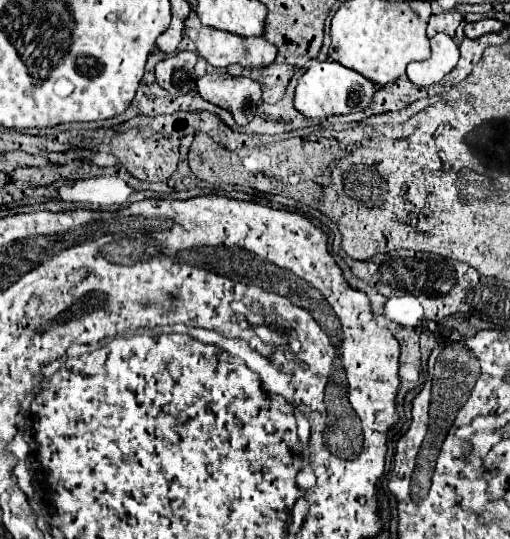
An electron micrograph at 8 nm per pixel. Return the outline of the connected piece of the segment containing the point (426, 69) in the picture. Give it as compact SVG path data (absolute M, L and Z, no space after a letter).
M436 34L430 40L430 48L432 48L432 56L428 60L412 62L408 64L408 70L406 70L408 80L418 88L438 84L456 66L460 58L456 40L448 38L446 34Z

